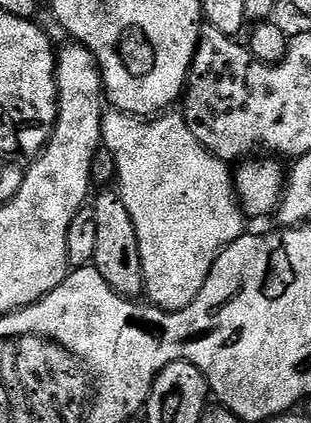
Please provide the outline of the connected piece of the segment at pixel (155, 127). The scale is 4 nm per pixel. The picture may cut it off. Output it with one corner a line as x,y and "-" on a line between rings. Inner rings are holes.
118,111
104,112
101,145
115,160
115,169
119,172
117,192
136,227
146,300
164,313
176,313
189,307
189,303
197,299
201,287
205,287
205,279
209,279
209,271
219,258
219,252
245,232
245,214
239,205
235,178
228,162
217,159
208,149
201,147
197,135
189,131
186,119
175,111
150,119

